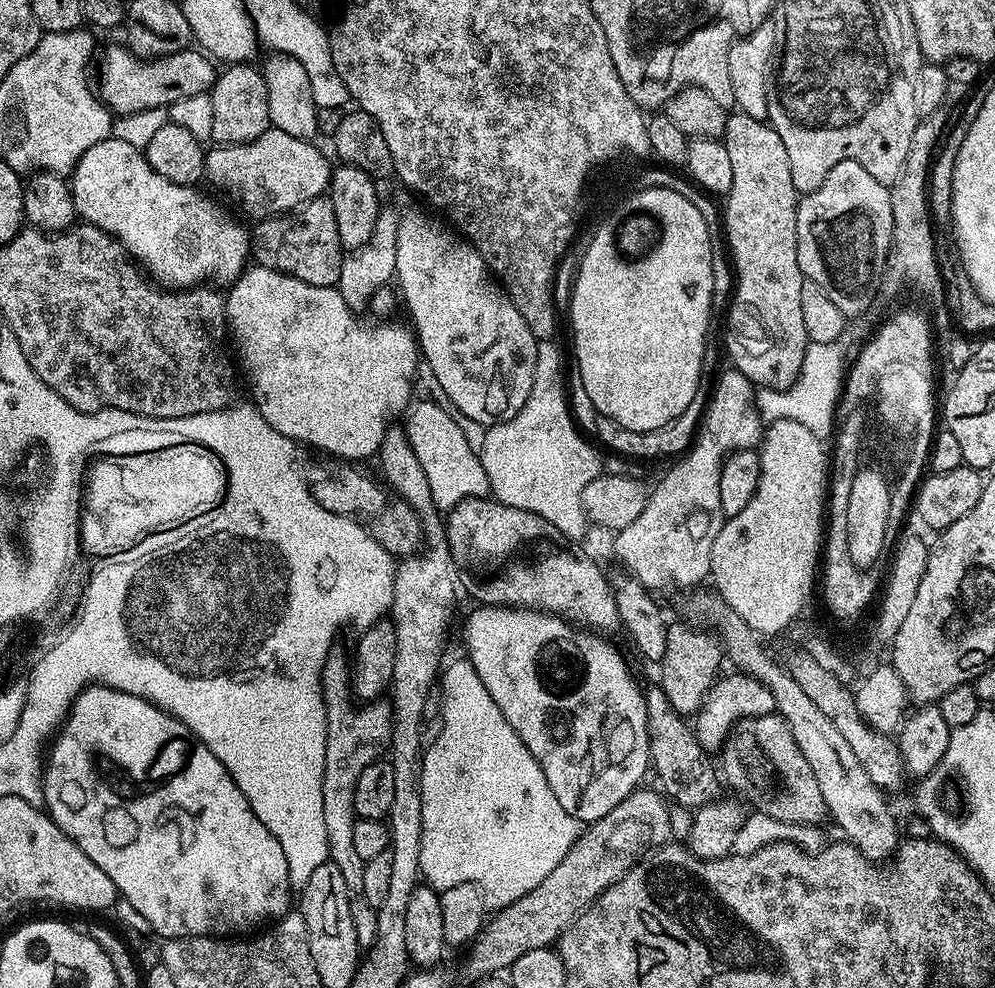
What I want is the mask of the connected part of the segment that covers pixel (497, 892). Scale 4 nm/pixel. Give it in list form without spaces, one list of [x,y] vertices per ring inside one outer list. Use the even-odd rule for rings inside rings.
[[[461,658],[457,664],[452,664],[448,668],[448,677],[444,680],[444,725],[440,728],[440,737],[437,738],[436,744],[430,745],[429,748],[427,745],[422,756],[422,764],[425,769],[428,767],[428,772],[424,770],[419,773],[421,794],[419,875],[423,879],[425,876],[428,879],[425,881],[431,887],[443,890],[459,884],[476,884],[484,891],[485,905],[492,907],[493,904],[493,909],[499,910],[508,904],[513,904],[518,898],[522,898],[522,894],[534,890],[534,886],[538,886],[538,882],[542,882],[542,878],[546,878],[546,874],[550,874],[550,870],[554,870],[554,866],[558,866],[558,862],[562,862],[562,858],[566,858],[574,839],[574,832],[564,828],[570,824],[570,817],[562,810],[558,798],[554,798],[554,790],[550,790],[550,782],[546,782],[546,774],[542,774],[542,770],[536,764],[534,754],[530,754],[530,750],[526,750],[522,738],[518,738],[518,734],[514,734],[510,722],[506,722],[502,710],[498,710],[498,706],[488,693],[482,678],[467,659]]]

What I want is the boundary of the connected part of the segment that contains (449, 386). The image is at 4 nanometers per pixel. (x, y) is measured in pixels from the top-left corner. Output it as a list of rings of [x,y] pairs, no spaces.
[[[420,212],[405,215],[400,221],[395,279],[400,280],[403,303],[408,303],[423,363],[428,363],[437,386],[448,395],[447,403],[465,421],[473,420],[482,426],[500,424],[515,418],[530,397],[538,341],[526,326],[526,318],[518,314],[514,302],[494,279],[480,251],[448,228]]]

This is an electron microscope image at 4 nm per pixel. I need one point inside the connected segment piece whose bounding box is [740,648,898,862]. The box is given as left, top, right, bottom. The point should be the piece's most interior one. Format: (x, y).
(857, 805)

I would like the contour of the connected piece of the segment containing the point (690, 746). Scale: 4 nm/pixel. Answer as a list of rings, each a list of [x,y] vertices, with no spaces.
[[[652,686],[652,689],[645,691],[644,705],[647,706],[650,764],[654,772],[656,768],[663,795],[685,810],[695,810],[704,804],[711,804],[717,799],[719,792],[716,791],[722,788],[722,784],[713,761],[712,764],[708,761],[711,760],[709,753],[696,740],[695,731],[690,727],[689,721],[680,717],[666,702],[665,692],[659,686]]]

